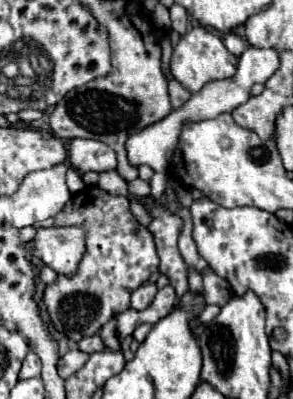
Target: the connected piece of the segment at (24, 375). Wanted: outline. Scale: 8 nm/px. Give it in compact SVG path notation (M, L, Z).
M28 352L22 368L20 368L20 374L18 378L20 380L28 380L28 378L38 378L40 376L40 360L34 352Z

